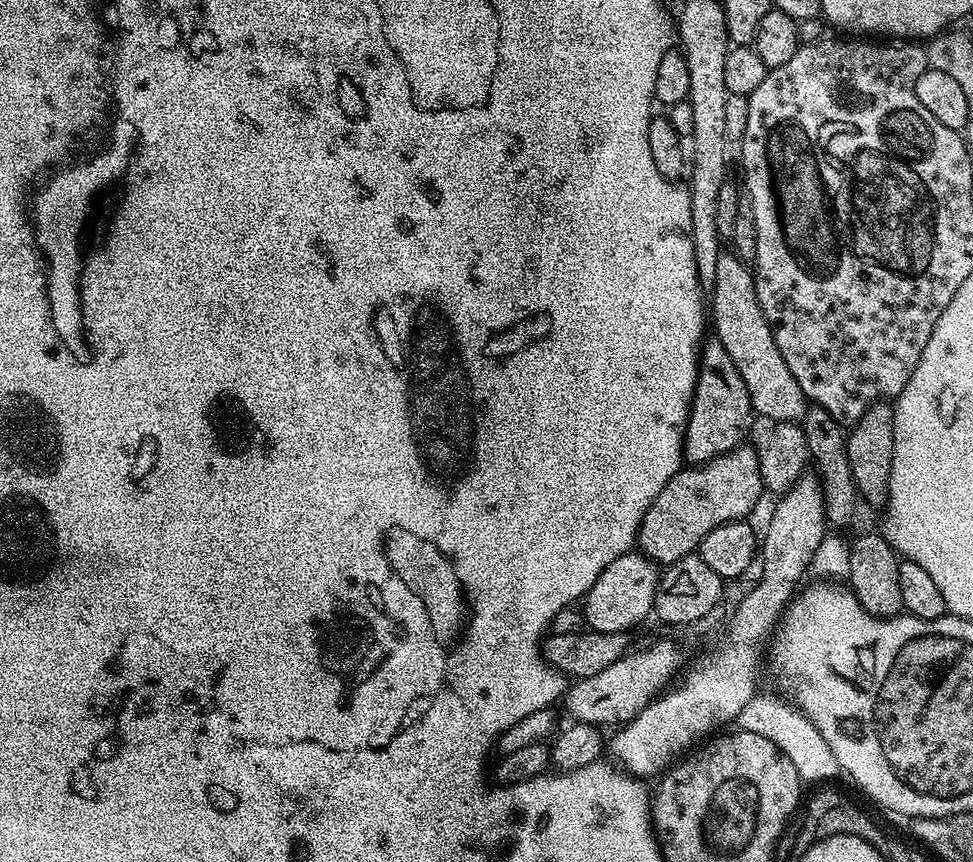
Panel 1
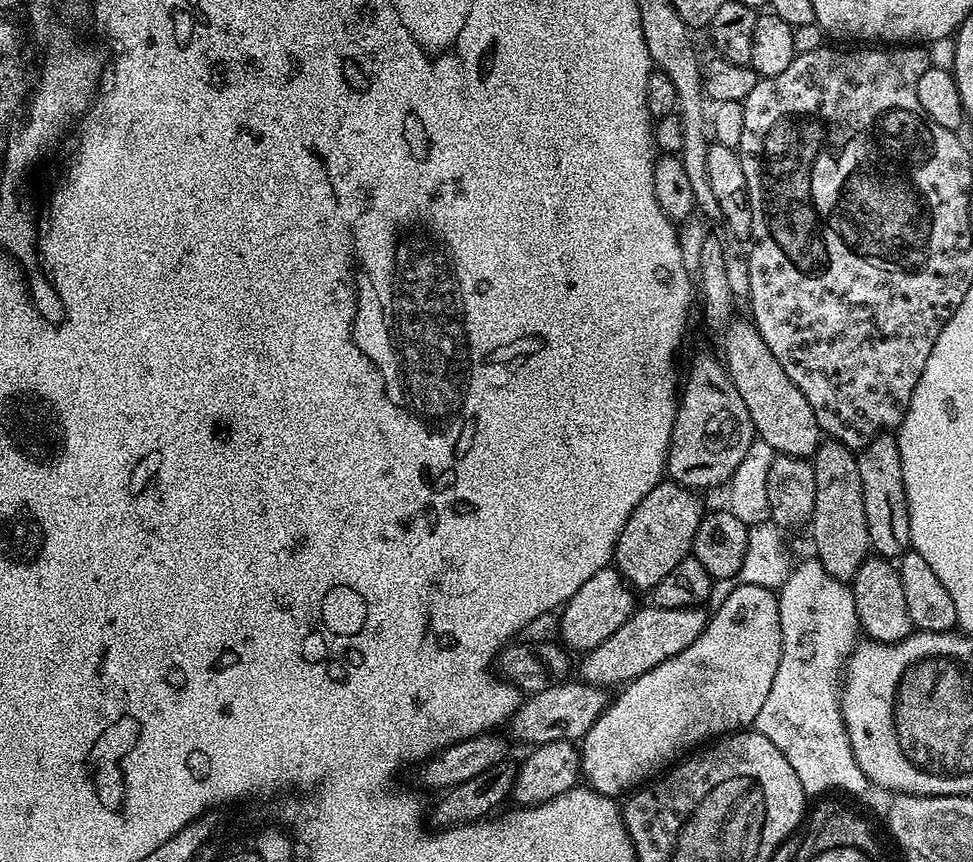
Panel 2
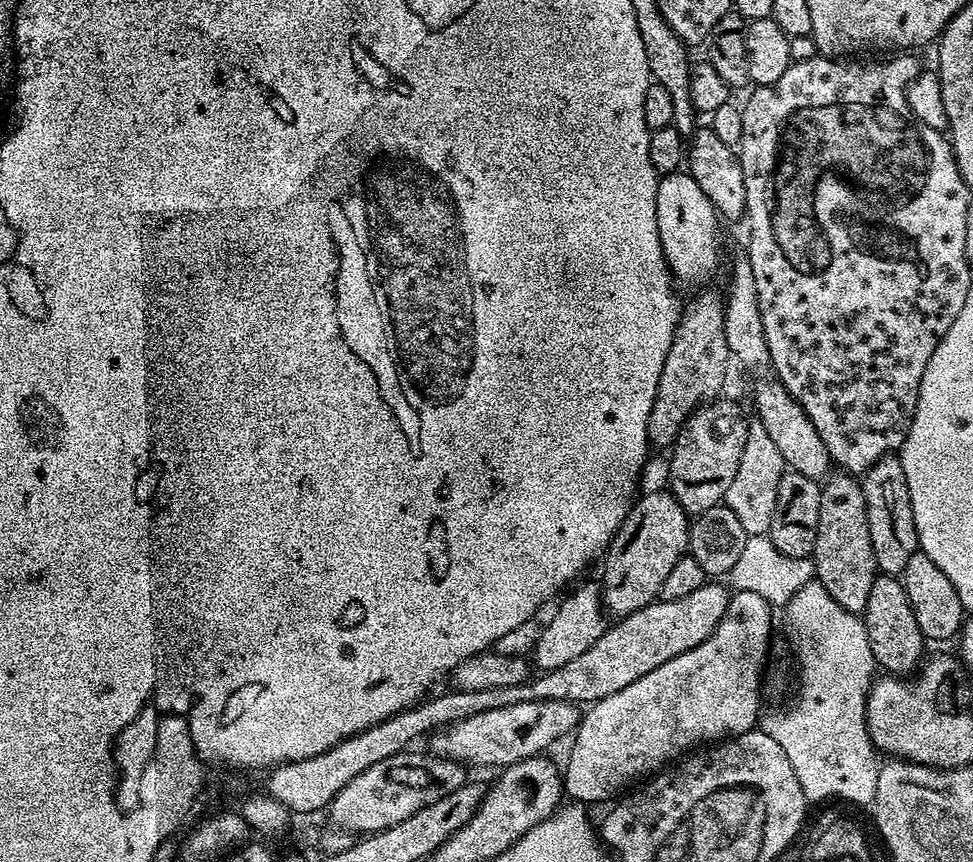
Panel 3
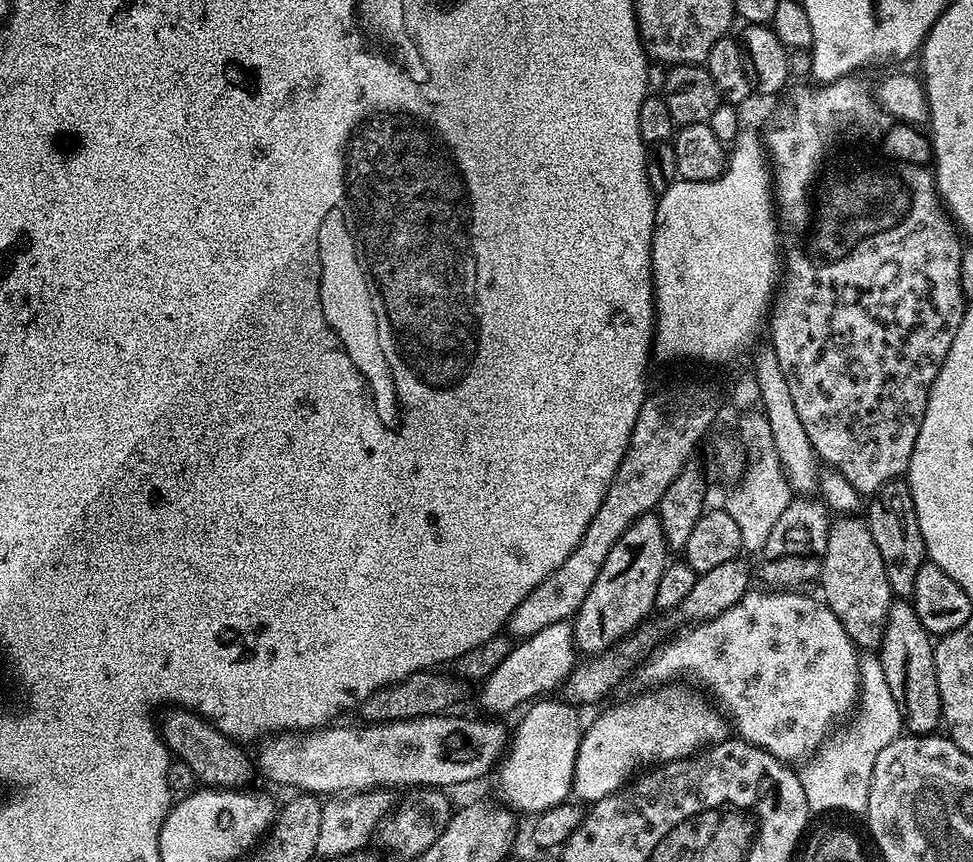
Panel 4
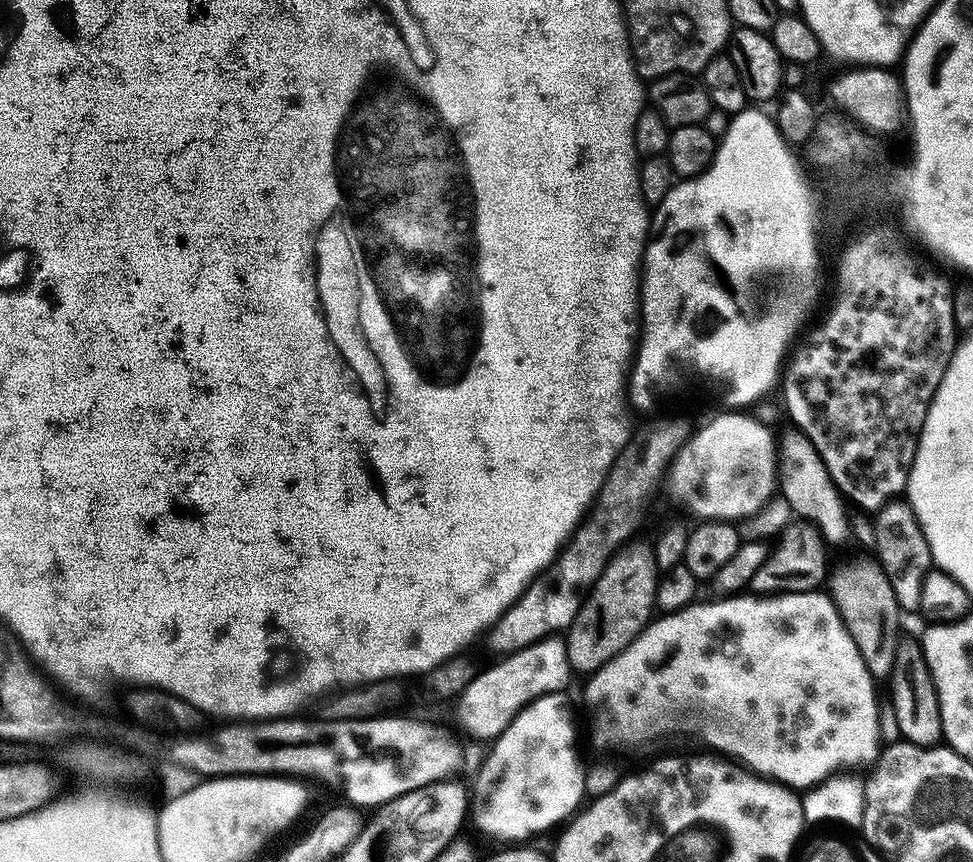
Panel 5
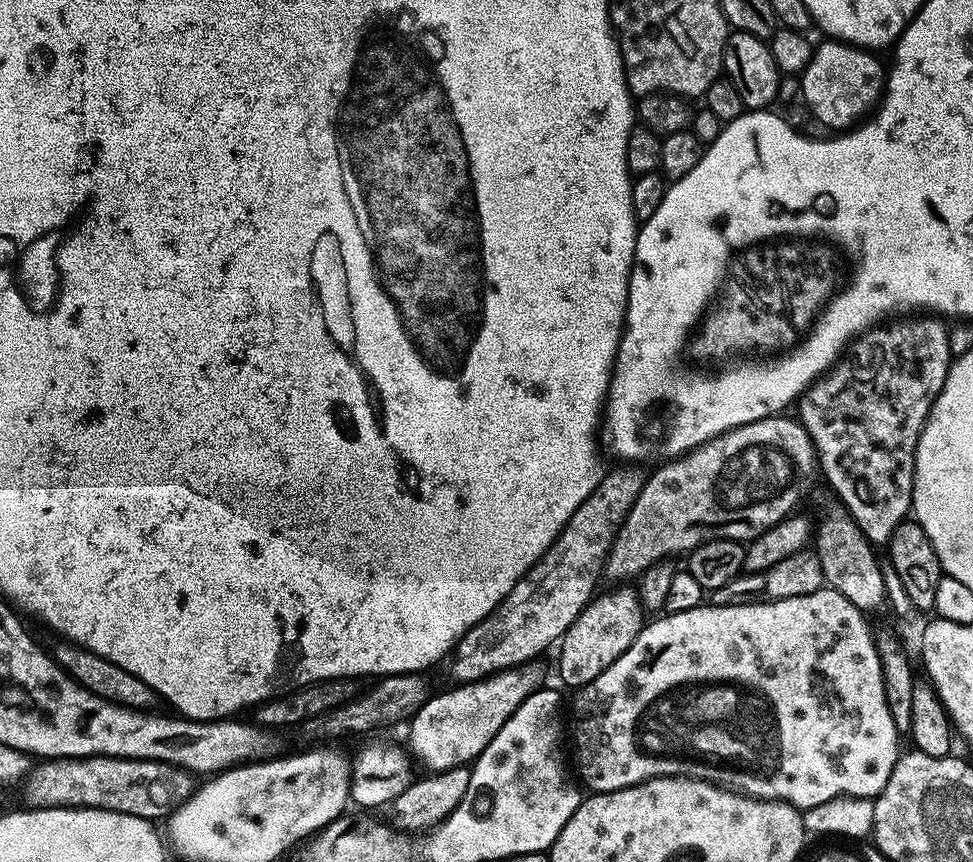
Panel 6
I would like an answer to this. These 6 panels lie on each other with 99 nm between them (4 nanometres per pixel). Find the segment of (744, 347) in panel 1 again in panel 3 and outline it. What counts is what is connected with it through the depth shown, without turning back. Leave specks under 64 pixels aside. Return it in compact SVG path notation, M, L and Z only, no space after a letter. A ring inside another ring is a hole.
M769 378L762 381L754 390L752 390L752 398L754 394L754 404L756 406L757 419L761 421L766 432L770 434L770 438L776 444L776 448L780 450L780 454L785 462L785 465L791 470L800 474L805 474L808 478L815 481L825 479L832 468L831 456L826 450L825 443L819 437L817 430L814 429L814 424L810 422L809 416L798 406L797 402L791 394L784 388L780 381Z

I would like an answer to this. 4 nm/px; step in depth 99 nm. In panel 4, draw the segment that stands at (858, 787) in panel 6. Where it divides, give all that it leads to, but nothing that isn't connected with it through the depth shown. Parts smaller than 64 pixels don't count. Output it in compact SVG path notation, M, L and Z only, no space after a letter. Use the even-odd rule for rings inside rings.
M749 590L742 599L740 599L737 604L734 605L730 610L726 610L722 614L718 614L714 618L710 618L709 620L701 620L699 622L693 623L691 626L685 627L688 628L685 632L680 632L676 637L673 638L672 641L661 643L660 647L656 649L655 652L652 653L651 656L648 657L647 660L644 661L642 667L639 669L638 676L641 676L642 679L645 680L645 685L648 686L663 686L669 682L675 681L677 678L688 678L684 676L697 676L698 679L701 680L702 683L705 684L706 687L709 688L712 693L710 693L711 699L715 701L717 705L726 713L729 721L734 725L734 732L737 737L741 740L749 740L754 746L758 746L759 748L764 748L770 754L774 754L780 760L785 762L793 762L792 760L800 760L799 762L807 761L809 758L815 757L817 753L819 753L820 745L824 743L825 740L828 739L830 733L833 731L834 725L832 723L835 720L840 720L844 715L851 713L853 709L857 707L858 701L860 699L860 656L858 655L858 649L855 644L853 644L852 640L846 634L846 630L842 626L842 622L838 622L838 618L831 612L828 608L828 605L824 603L823 599L817 598L816 600L812 596L799 596L799 591L796 590L764 590L768 592L756 592L757 590Z

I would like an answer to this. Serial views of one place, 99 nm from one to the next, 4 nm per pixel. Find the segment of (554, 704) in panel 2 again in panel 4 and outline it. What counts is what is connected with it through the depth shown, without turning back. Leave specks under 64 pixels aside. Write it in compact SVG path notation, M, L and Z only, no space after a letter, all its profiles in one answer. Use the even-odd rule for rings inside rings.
M419 716L413 720L393 720L386 724L365 723L364 728L336 728L325 726L299 732L277 732L259 741L260 749L254 753L254 764L268 780L285 784L304 794L351 794L367 792L377 786L388 790L407 789L409 786L435 786L448 790L451 784L468 784L480 780L499 765L509 743L509 729L495 724L495 719L471 720L468 716Z

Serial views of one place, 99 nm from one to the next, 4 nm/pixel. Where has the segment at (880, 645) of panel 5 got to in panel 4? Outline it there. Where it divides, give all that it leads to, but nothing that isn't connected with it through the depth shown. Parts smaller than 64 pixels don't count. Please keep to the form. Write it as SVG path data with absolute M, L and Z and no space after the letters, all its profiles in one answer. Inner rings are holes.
M845 515L829 523L819 584L824 591L824 603L838 618L838 622L842 622L857 649L879 649L886 634L886 622L894 597L886 578L886 566L882 566L882 553L878 551L878 542L874 542L874 534L868 529L867 519Z

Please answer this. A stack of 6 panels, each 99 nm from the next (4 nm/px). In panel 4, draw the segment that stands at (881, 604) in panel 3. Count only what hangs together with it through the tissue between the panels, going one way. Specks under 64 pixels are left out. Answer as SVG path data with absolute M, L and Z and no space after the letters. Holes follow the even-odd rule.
M904 598L893 599L886 622L886 634L878 649L880 665L890 670L894 679L892 690L902 709L906 728L911 735L926 736L935 733L942 724L940 691L936 677L936 650L933 637L924 629L911 603Z

